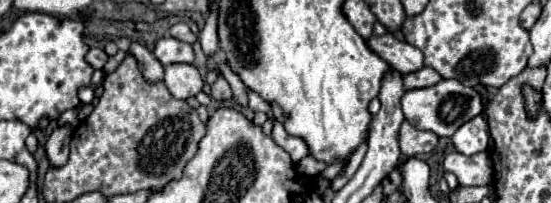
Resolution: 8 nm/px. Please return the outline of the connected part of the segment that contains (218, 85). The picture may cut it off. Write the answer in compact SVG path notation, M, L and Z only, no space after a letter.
M218 76L218 80L212 84L210 96L212 96L214 100L230 100L230 98L232 98L232 90L230 90L228 82L226 82L222 76Z

